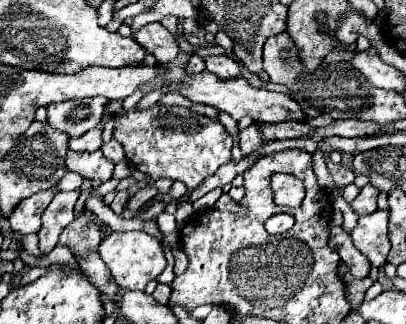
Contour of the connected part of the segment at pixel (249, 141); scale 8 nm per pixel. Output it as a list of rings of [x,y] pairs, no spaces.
[[[252,123],[252,125],[248,125],[246,129],[240,131],[240,149],[242,149],[242,155],[250,155],[250,153],[258,151],[266,143],[268,141],[262,137],[262,131],[260,131],[258,123]]]

